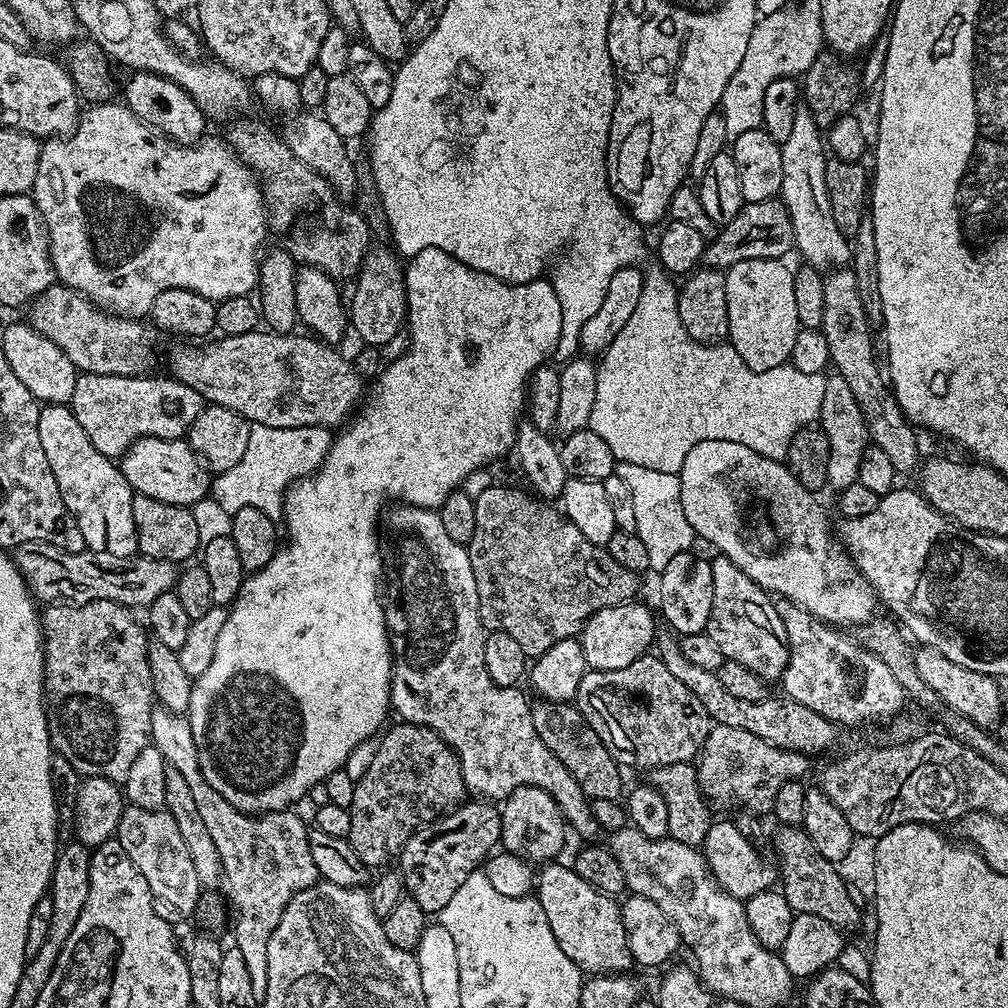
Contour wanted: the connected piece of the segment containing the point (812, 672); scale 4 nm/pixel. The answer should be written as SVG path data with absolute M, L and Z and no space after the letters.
M785 603L779 609L780 621L784 627L784 635L788 638L788 665L782 677L783 695L787 699L798 702L818 714L822 714L833 724L872 724L875 720L891 721L905 711L905 692L894 678L893 671L863 645L843 636L839 627L827 624L812 616L804 608L797 608L795 604Z

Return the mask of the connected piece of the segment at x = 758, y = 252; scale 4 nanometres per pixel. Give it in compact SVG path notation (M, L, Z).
M773 198L753 204L745 203L744 208L734 214L731 222L723 225L715 237L705 243L703 263L709 268L727 270L732 264L754 258L778 260L787 257L787 252L791 253L795 247L794 226L790 226L790 214L783 200Z

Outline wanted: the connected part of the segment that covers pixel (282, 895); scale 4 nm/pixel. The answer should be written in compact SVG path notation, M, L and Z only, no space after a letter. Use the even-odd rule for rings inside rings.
M163 706L153 707L150 724L151 747L162 754L165 763L182 774L190 791L194 794L194 803L198 805L198 814L214 838L214 846L220 855L220 867L223 879L228 879L228 896L232 899L232 908L236 911L236 925L232 932L236 935L234 947L242 954L246 967L250 969L250 982L254 982L254 994L263 998L266 994L266 946L282 910L302 890L314 886L321 874L310 854L308 841L309 825L304 825L296 810L283 812L265 812L249 814L240 812L226 798L222 798L202 774L198 766L198 746L194 746L194 734L190 730L187 715L172 712Z

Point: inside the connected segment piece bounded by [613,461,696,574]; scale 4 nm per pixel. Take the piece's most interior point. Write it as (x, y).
(660, 522)

